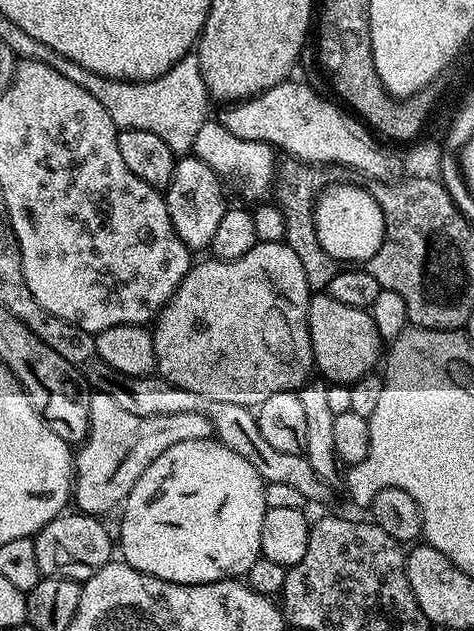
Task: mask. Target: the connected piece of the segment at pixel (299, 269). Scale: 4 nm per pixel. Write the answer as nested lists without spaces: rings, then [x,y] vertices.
[[[282,239],[267,240],[255,244],[249,254],[241,254],[241,258],[232,260],[217,260],[206,258],[200,262],[192,263],[191,269],[185,274],[185,278],[177,286],[177,290],[169,298],[169,302],[159,311],[158,316],[153,321],[153,350],[155,351],[155,366],[158,375],[167,383],[180,388],[186,392],[191,392],[198,396],[200,401],[206,402],[233,402],[237,406],[245,406],[254,409],[265,398],[272,394],[281,394],[282,392],[298,392],[304,384],[308,383],[310,372],[315,368],[315,359],[313,358],[313,346],[311,345],[311,335],[307,325],[307,307],[313,295],[311,287],[307,284],[307,275],[305,266],[301,266],[301,258],[293,254],[293,250]]]

